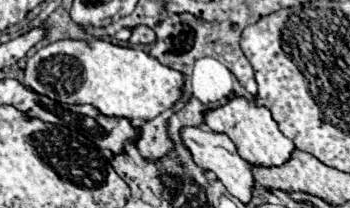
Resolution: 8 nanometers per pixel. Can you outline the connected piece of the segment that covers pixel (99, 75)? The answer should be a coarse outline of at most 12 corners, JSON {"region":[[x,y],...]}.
{"region":[[102,39],[34,53],[24,85],[102,115],[154,119],[184,75]]}

